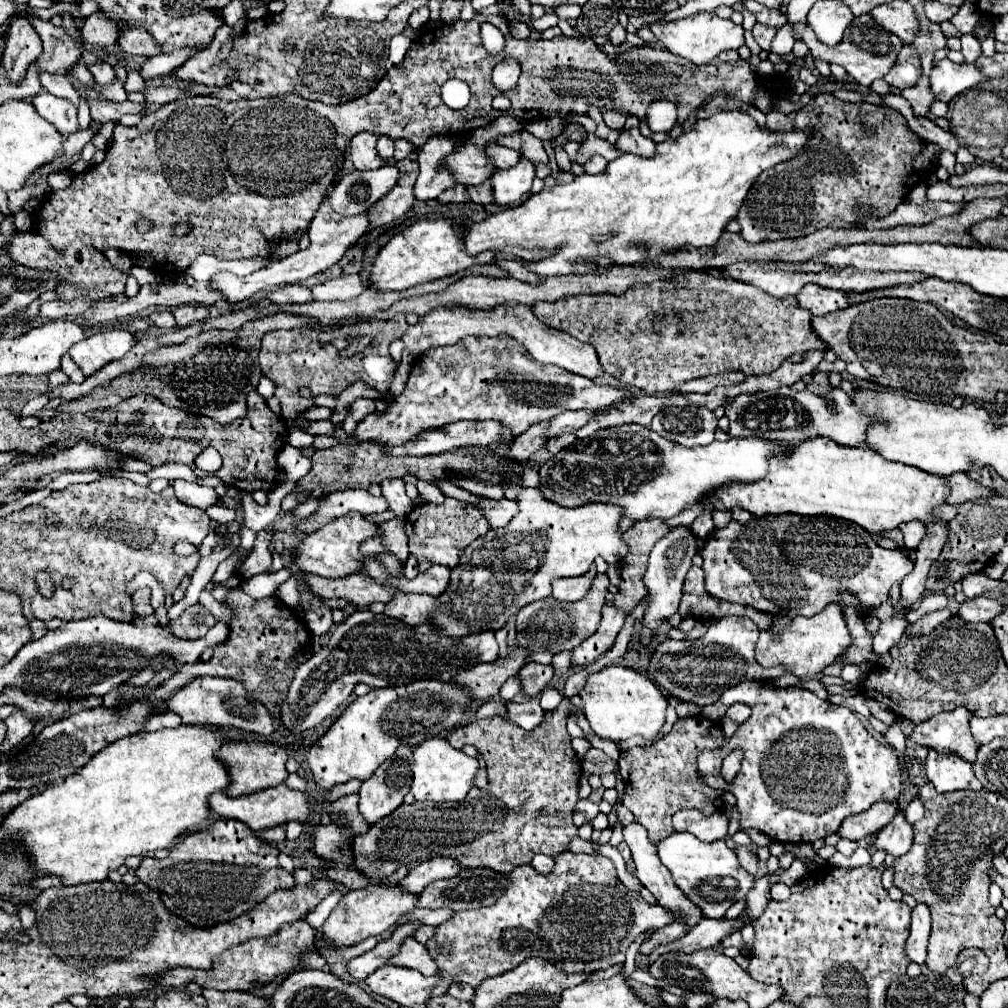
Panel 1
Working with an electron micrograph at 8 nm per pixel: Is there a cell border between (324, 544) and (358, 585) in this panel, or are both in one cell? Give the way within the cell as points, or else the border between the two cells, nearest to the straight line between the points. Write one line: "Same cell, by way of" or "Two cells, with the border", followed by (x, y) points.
Two cells, with the border (305, 573), (315, 574), (316, 576), (321, 576), (324, 578), (343, 578), (347, 575), (357, 573)

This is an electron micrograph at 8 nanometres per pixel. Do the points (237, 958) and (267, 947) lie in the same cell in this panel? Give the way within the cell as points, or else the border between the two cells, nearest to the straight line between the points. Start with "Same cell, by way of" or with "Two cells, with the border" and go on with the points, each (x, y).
Same cell, by way of (246, 958), (260, 962)

